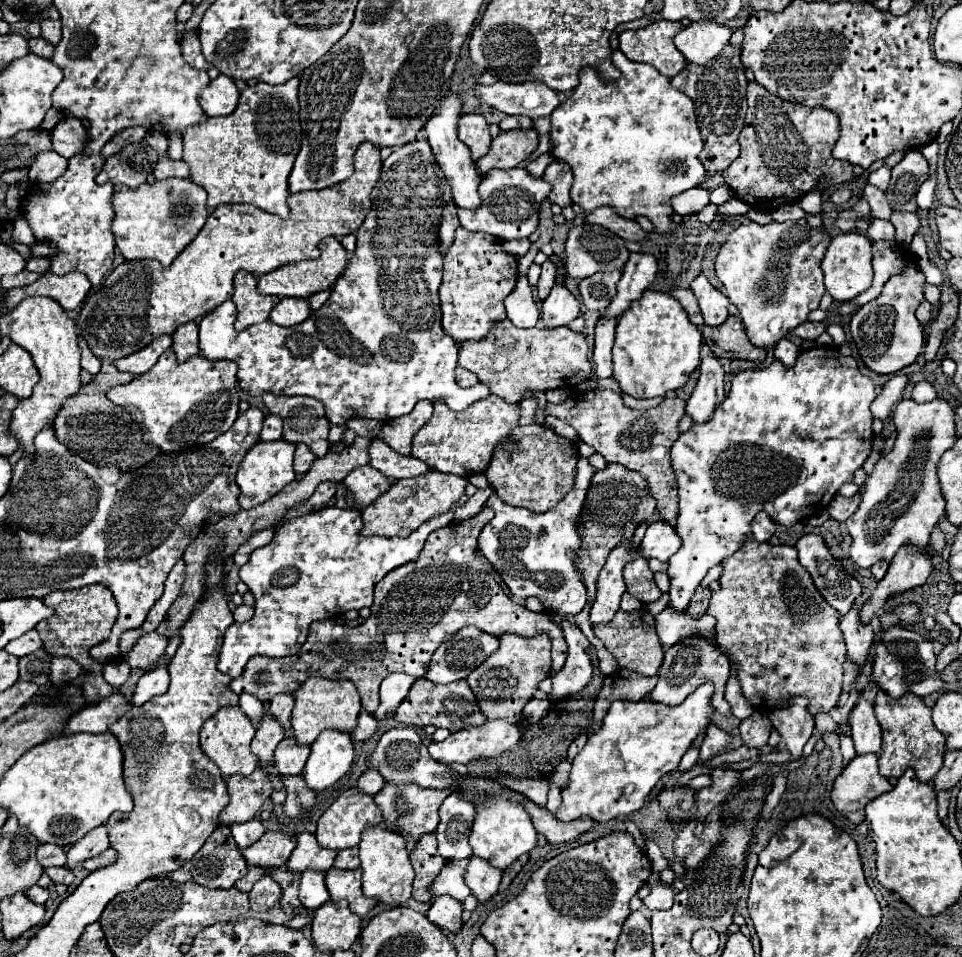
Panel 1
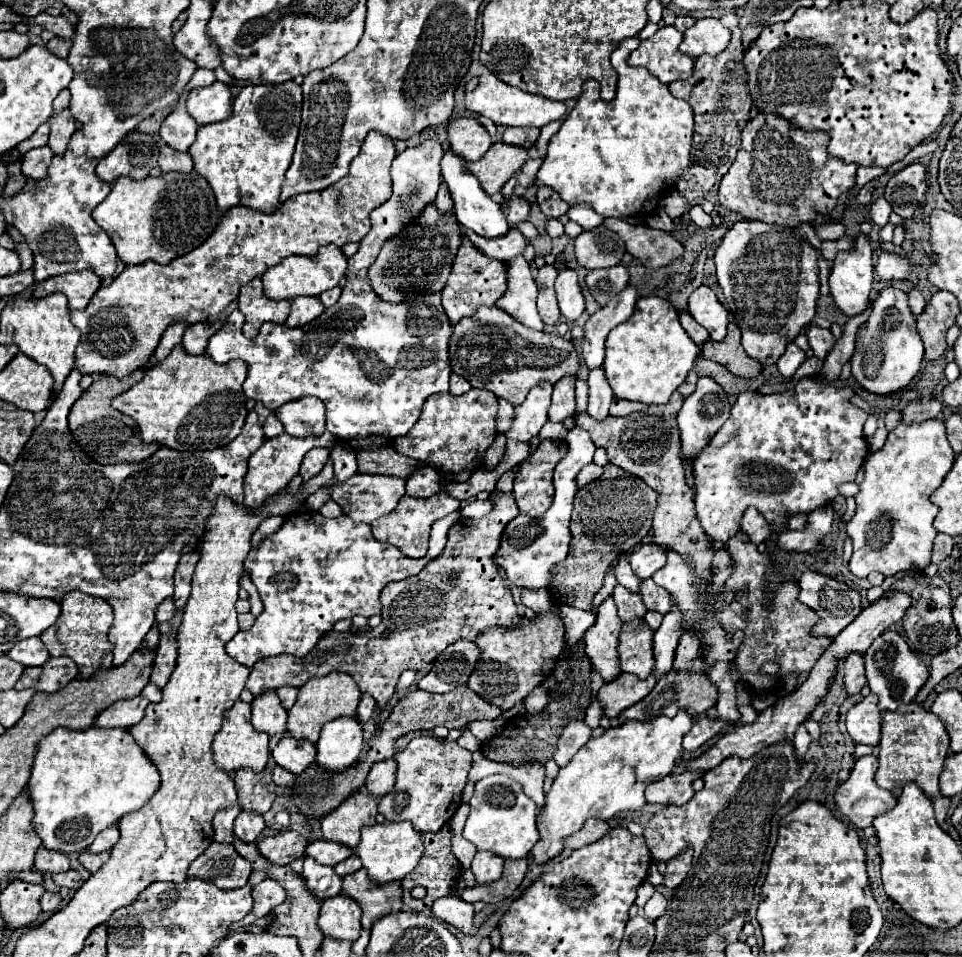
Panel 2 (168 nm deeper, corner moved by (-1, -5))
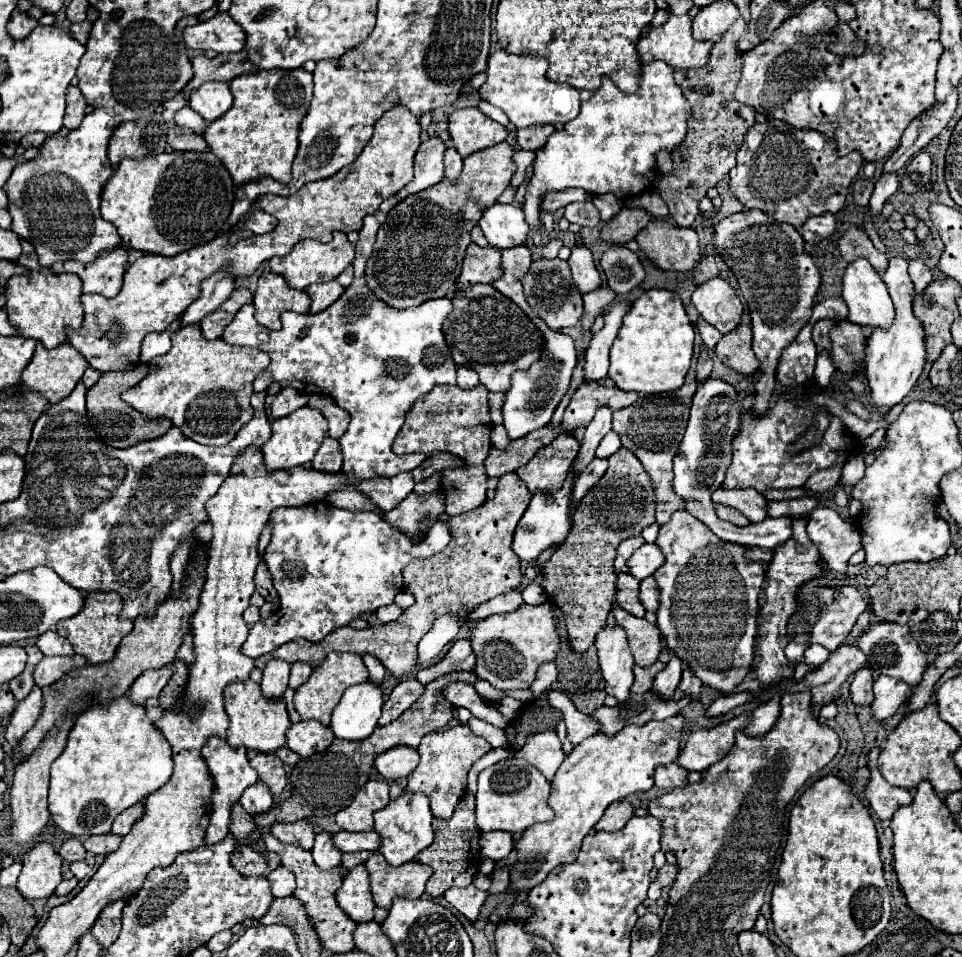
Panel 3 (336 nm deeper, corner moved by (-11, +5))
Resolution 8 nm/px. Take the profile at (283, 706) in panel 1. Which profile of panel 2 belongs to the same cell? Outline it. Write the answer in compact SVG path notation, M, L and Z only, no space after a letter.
M282 686L282 688L278 688L276 692L278 692L278 696L280 696L282 706L284 706L286 710L290 710L290 708L294 706L294 702L296 702L298 688L294 688L294 686Z

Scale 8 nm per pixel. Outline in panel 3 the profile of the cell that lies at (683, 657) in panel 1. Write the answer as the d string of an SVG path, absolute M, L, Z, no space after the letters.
M654 690L644 694L630 694L630 698L616 708L602 706L594 712L594 718L600 722L600 732L612 736L628 724L646 724L650 720L664 720L678 714L684 706L692 702L692 696L682 696L678 700L664 700Z

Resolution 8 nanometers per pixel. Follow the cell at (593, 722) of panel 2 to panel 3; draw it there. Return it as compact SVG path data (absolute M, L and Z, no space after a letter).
M622 626L602 628L596 634L596 648L600 658L600 670L606 682L604 692L608 696L614 696L618 702L624 702L634 682L634 658Z

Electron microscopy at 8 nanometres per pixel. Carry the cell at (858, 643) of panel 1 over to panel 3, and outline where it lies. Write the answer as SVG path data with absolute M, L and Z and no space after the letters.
M862 666L856 674L854 680L850 684L850 694L854 704L864 704L868 706L872 702L872 670L868 670L868 666Z

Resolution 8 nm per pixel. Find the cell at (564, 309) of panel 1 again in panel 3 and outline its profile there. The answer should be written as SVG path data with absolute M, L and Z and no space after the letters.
M586 246L572 248L572 256L568 258L572 280L578 286L580 294L588 294L600 288L600 274L592 260L592 252Z

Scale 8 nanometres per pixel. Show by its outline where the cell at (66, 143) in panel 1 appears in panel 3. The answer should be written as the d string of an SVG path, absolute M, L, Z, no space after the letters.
M68 86L66 92L66 114L64 114L64 126L68 130L74 130L80 126L82 118L86 114L86 100L78 86Z

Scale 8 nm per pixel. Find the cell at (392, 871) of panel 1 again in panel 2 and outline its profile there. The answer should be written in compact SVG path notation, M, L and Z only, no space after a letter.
M382 822L374 826L364 826L362 828L362 840L356 848L356 854L362 860L362 866L368 870L370 880L378 884L388 884L388 882L400 882L406 874L410 874L420 856L422 856L424 844L420 840L420 834L414 830L410 822Z

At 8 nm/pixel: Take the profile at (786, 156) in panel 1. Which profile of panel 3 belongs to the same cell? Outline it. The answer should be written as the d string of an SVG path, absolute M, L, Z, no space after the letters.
M766 120L762 124L754 124L746 138L742 148L738 150L738 164L730 170L730 192L736 196L746 208L756 208L778 222L788 222L796 228L800 228L810 216L820 216L824 212L836 214L846 200L848 186L856 178L864 164L864 158L860 152L850 152L848 156L838 156L836 142L832 138L816 132L816 130L796 130L794 126L788 126L786 122Z

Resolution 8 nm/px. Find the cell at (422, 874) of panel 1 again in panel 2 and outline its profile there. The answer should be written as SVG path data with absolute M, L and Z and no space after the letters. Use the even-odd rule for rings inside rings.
M446 822L440 832L434 832L434 834L426 832L426 834L422 834L422 842L424 842L422 860L418 862L418 866L414 868L414 872L410 872L410 876L406 876L406 878L402 880L404 904L406 904L408 908L412 908L412 910L416 910L416 912L428 910L436 898L442 898L442 896L450 894L452 884L462 876L462 866L460 866L458 858L456 858L456 856L452 854L452 850L450 850L450 840L452 840L452 836L454 836L454 832L452 832L450 822ZM414 886L424 886L424 888L426 888L426 896L424 896L422 900L416 900L416 898L410 896L410 890L412 890Z

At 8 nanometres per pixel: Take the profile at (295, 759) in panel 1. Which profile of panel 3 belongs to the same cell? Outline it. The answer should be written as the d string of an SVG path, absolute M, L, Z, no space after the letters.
M302 720L302 722L296 722L288 728L286 738L288 738L290 750L300 754L302 758L308 758L314 752L326 750L332 744L334 734L330 728L322 726L316 720Z

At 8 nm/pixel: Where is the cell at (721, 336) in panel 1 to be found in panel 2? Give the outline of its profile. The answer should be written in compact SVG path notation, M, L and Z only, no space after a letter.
M728 324L728 334L722 342L708 340L702 346L702 356L706 360L726 366L728 372L732 372L734 376L746 378L746 380L756 378L762 372L762 366L754 358L746 356L740 344L740 328L736 324Z

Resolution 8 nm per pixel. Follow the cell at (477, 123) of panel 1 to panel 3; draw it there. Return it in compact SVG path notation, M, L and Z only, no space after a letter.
M462 108L454 110L448 118L448 132L454 142L454 148L462 158L472 152L490 148L502 140L506 140L508 132L502 124L484 116L478 108Z

